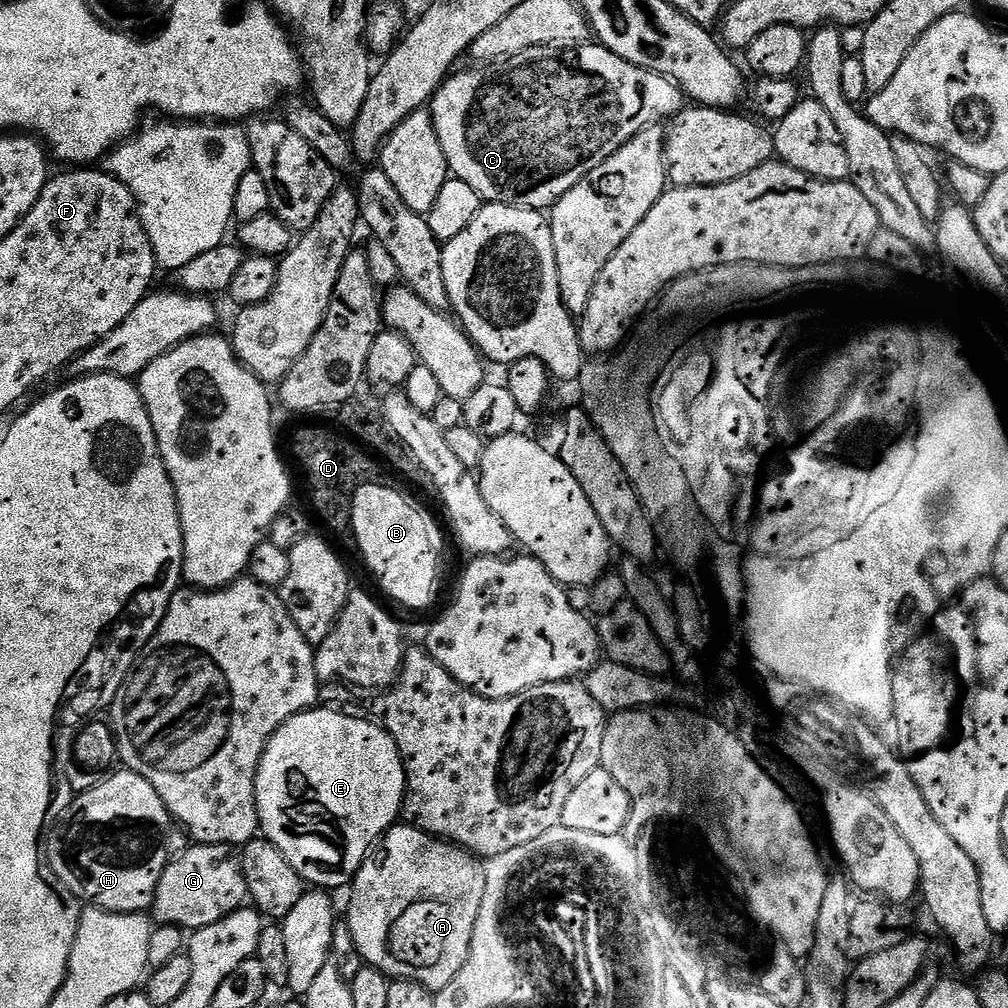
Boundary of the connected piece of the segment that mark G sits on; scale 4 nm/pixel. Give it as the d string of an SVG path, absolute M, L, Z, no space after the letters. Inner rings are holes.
M193 843L183 854L169 859L152 899L151 919L160 926L195 930L245 907L249 899L246 878L239 859L228 852L231 851L226 844Z

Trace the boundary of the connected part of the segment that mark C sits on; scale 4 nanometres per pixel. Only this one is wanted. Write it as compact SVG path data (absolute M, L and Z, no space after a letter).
M581 42L575 46L527 48L516 56L507 57L506 62L501 63L499 66L485 68L488 68L485 72L480 68L476 68L473 72L460 72L457 76L455 74L449 75L444 83L436 89L430 101L430 111L434 122L434 130L438 134L442 146L442 154L446 154L449 173L455 179L466 182L466 186L474 186L474 190L480 195L481 201L489 204L515 204L537 210L551 209L556 200L570 186L574 186L584 177L584 167L591 165L597 158L603 157L617 141L629 140L638 135L643 128L660 122L656 120L662 119L663 116L665 118L674 117L679 112L683 112L686 107L686 93L671 77L664 76L661 72L650 72L647 68L634 66L630 62L618 58L618 54L614 54L599 42Z

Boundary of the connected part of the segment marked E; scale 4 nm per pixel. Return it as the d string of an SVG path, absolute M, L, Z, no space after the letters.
M323 706L309 708L307 712L300 712L294 718L287 720L270 737L268 745L260 755L260 765L256 767L256 818L259 831L262 833L263 839L269 840L275 848L282 850L286 862L290 862L290 866L294 866L294 870L305 885L316 890L347 889L351 885L352 877L364 865L364 861L368 859L377 841L402 816L402 801L406 785L404 782L404 763L400 757L400 751L397 750L392 737L384 731L383 727L379 723L369 720L359 720L356 716L347 716L344 712L335 712L334 709L323 708Z

